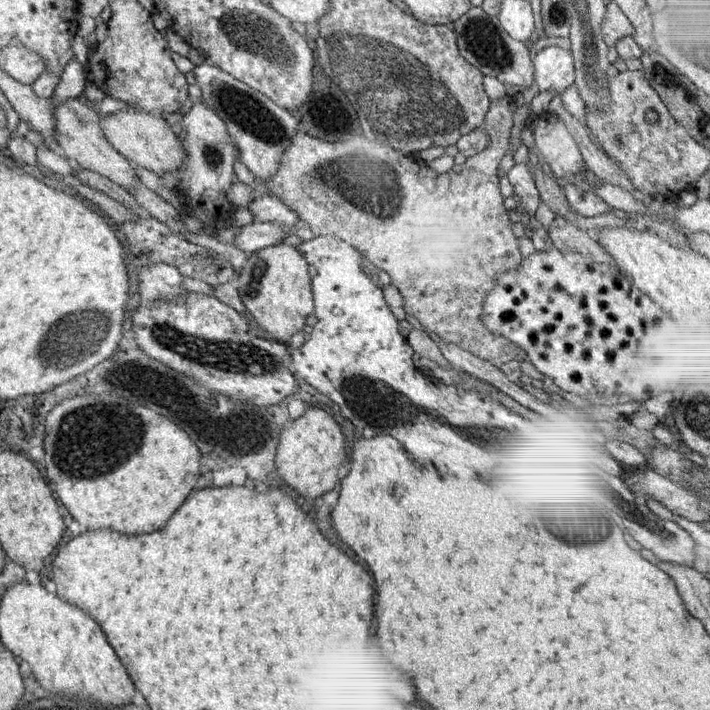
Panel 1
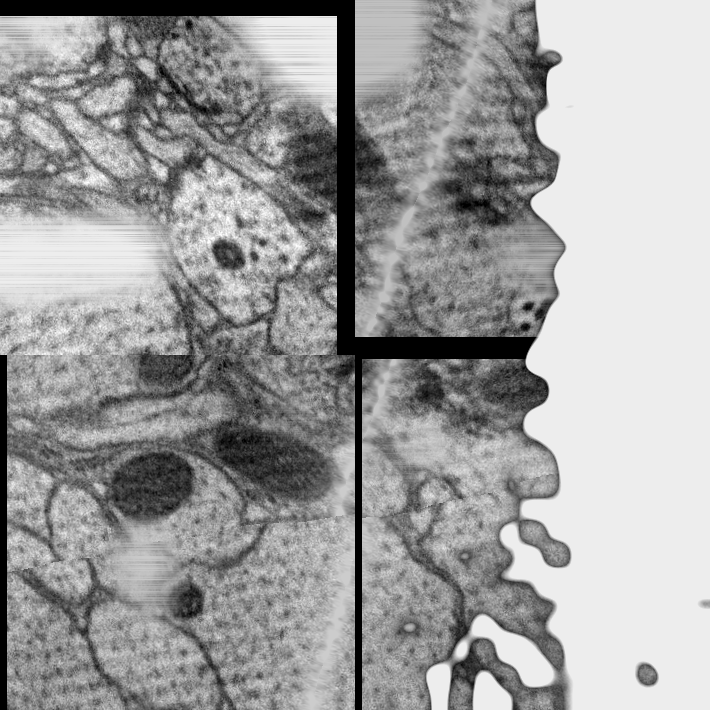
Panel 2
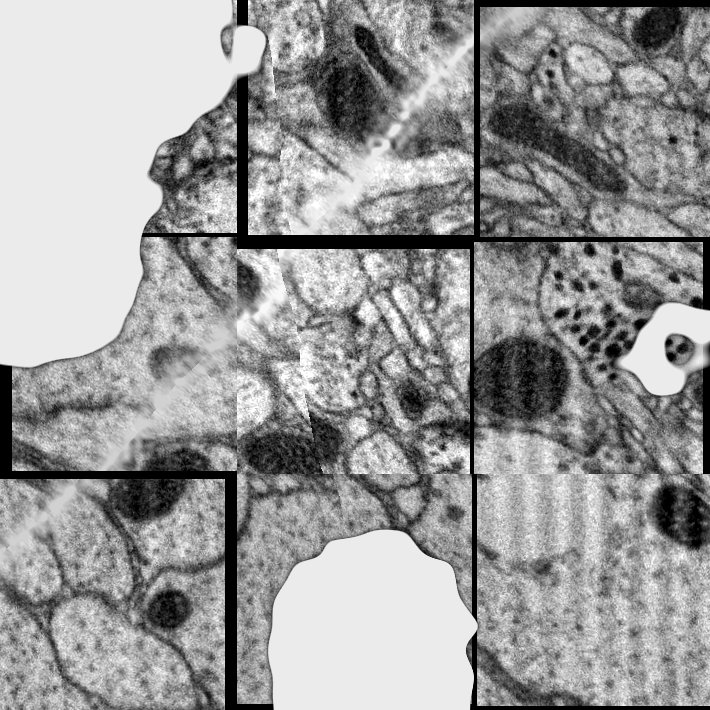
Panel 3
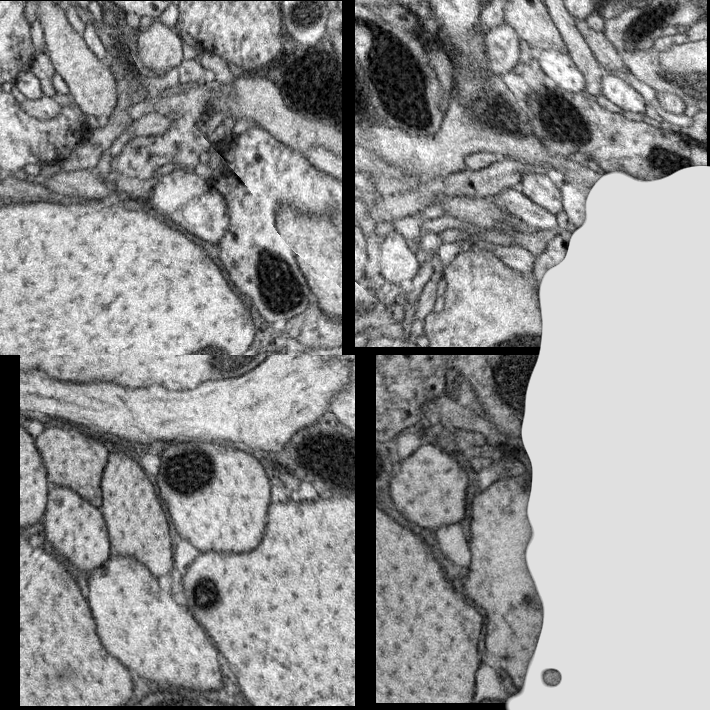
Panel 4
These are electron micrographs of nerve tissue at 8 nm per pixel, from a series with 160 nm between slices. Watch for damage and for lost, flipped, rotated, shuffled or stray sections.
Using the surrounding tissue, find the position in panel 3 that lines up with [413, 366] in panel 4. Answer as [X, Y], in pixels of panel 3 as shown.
[369, 351]

